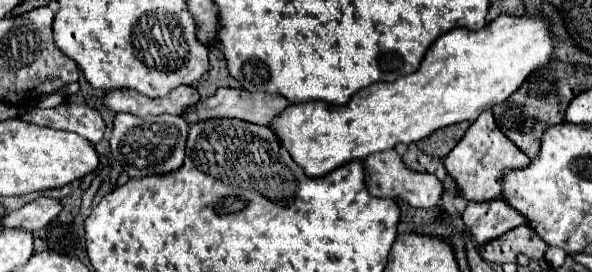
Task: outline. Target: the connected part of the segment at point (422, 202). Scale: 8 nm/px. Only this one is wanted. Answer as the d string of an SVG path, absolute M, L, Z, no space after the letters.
M394 149L372 153L362 161L362 165L366 169L366 189L374 197L390 197L396 201L400 199L406 201L410 207L428 209L436 207L444 195L444 185L432 173L410 169Z

